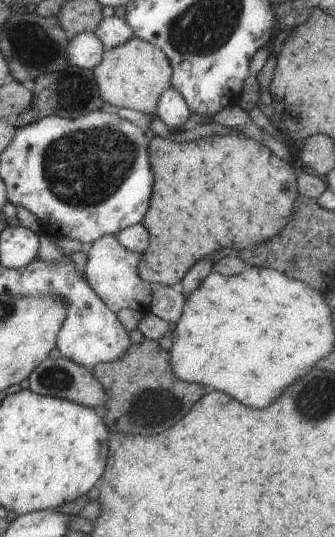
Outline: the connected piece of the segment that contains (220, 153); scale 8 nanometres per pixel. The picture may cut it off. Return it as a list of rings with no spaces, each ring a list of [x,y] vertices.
[[[153,134],[151,138],[153,168],[157,168],[157,196],[153,196],[153,212],[143,220],[143,224],[149,224],[149,232],[153,232],[153,248],[150,244],[139,264],[143,280],[155,286],[170,287],[180,282],[199,258],[215,252],[219,244],[229,244],[229,240],[241,242],[241,250],[257,246],[275,236],[291,220],[297,200],[295,168],[289,161],[275,156],[262,142],[223,135],[203,137],[203,140],[185,144],[175,144]]]

